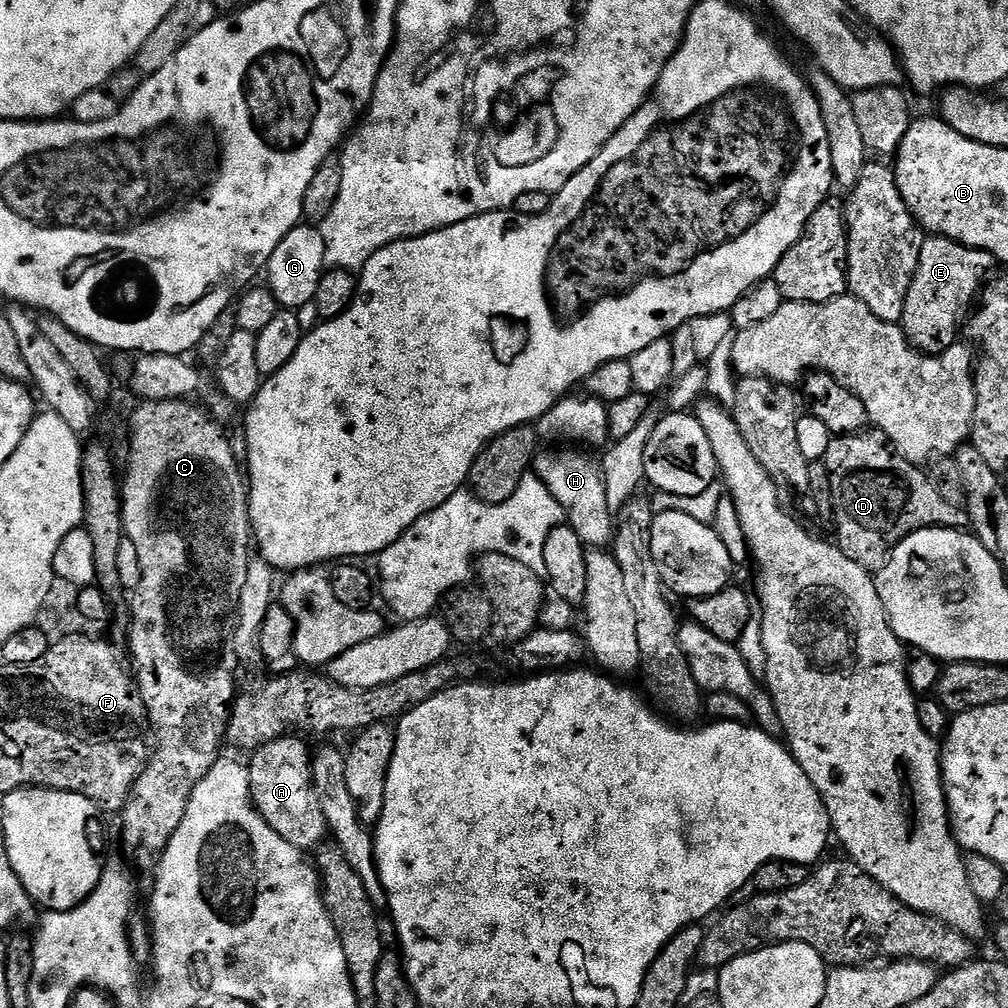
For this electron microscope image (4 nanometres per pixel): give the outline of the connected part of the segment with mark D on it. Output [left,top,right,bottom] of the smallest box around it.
[822,430,968,568]

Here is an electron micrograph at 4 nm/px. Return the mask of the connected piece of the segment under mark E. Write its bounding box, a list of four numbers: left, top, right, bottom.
[899,235,998,354]

